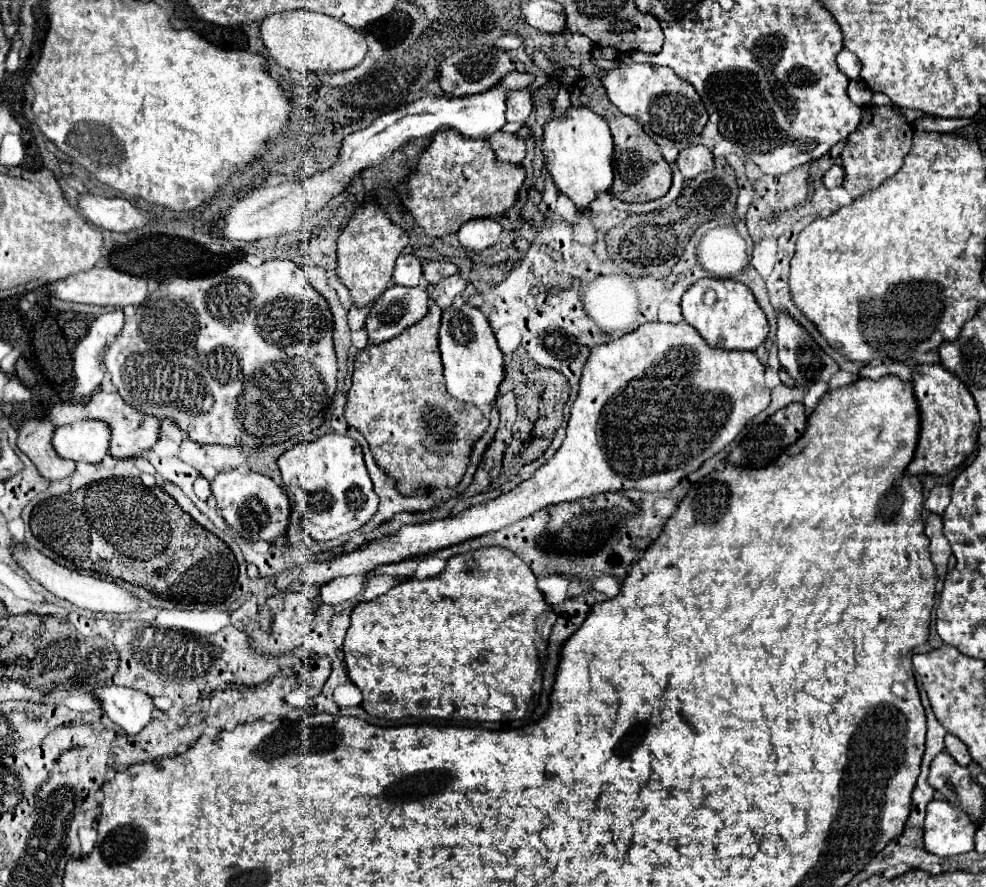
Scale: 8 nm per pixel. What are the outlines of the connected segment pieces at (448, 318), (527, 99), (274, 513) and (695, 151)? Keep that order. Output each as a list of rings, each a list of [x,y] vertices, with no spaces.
[[[462,304],[460,308],[448,308],[442,314],[440,352],[446,388],[454,398],[478,408],[490,406],[496,400],[498,386],[504,380],[504,360],[500,348],[496,346],[494,332],[478,308]]]
[[[520,90],[512,92],[506,102],[506,120],[508,122],[526,122],[532,112],[532,92]]]
[[[220,472],[212,482],[212,494],[218,502],[220,516],[232,526],[246,542],[264,540],[274,544],[280,536],[286,534],[290,524],[290,500],[284,490],[268,476],[258,472]]]
[[[692,146],[678,154],[676,166],[684,178],[696,178],[698,174],[714,168],[714,156],[706,146]]]

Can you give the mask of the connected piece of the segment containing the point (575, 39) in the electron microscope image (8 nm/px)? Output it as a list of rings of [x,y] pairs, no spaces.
[[[570,34],[566,36],[566,46],[572,50],[572,52],[578,52],[578,54],[588,54],[590,48],[592,48],[592,42],[582,36],[582,34]]]

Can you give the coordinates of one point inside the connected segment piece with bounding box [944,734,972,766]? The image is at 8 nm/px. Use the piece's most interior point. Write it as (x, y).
(955, 748)

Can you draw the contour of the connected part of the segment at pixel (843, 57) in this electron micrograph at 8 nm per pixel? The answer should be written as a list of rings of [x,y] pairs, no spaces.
[[[842,50],[836,58],[838,62],[838,68],[850,78],[850,80],[858,80],[860,76],[860,60],[854,52],[848,52],[848,50]]]

